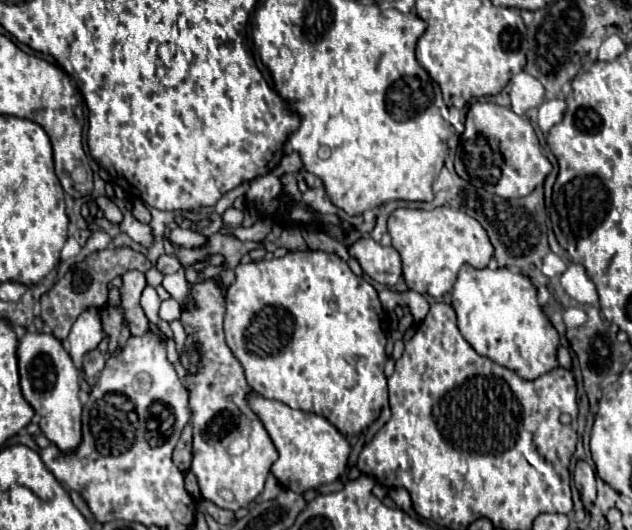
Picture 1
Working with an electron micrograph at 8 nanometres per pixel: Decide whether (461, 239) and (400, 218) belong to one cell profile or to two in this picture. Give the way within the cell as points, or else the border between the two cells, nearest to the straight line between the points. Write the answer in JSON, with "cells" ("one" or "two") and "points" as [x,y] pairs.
{"cells":"one","points":[[456,236],[433,235]]}

